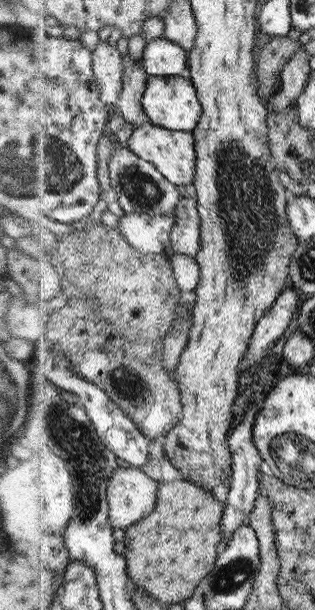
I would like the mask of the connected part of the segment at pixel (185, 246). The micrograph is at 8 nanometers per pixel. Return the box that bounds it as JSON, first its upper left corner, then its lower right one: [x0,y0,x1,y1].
[172,188,202,256]

